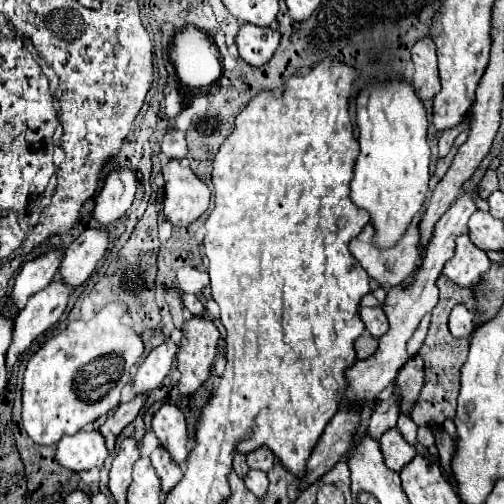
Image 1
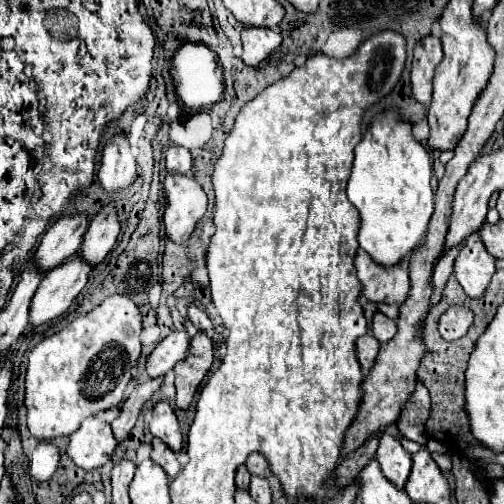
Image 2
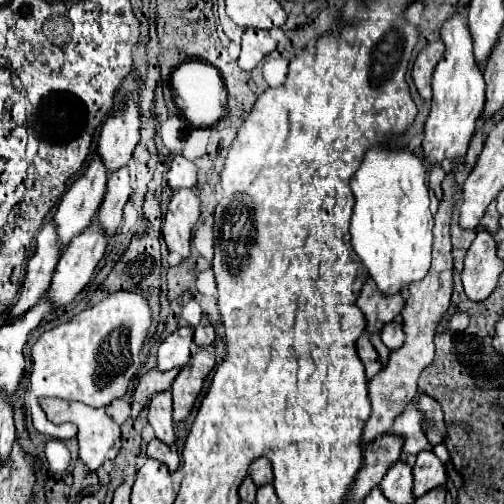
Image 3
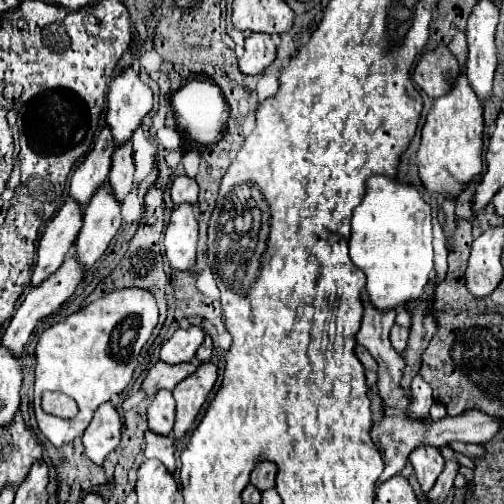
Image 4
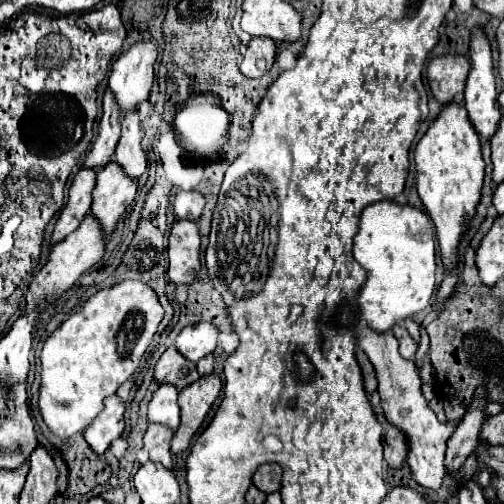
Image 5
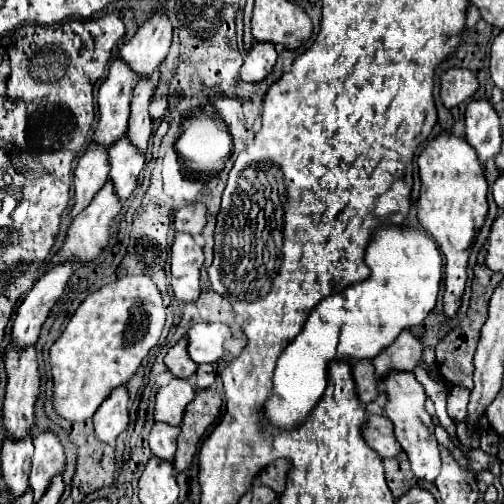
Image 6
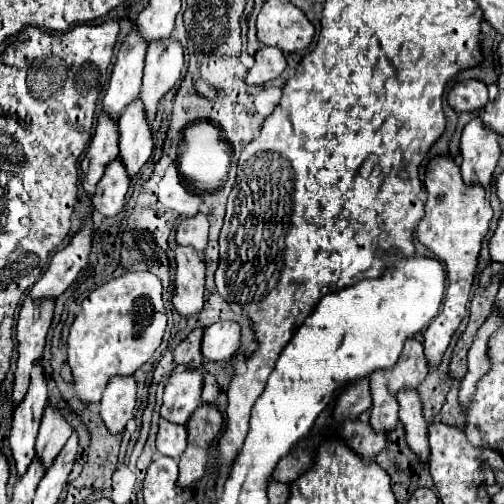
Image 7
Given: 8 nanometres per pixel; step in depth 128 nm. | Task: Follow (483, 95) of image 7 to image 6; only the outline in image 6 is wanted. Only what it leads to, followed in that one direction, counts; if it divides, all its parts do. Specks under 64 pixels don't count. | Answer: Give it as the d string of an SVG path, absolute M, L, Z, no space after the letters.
M450 68L440 74L440 100L446 108L472 98L478 90L478 80L474 72L466 68Z

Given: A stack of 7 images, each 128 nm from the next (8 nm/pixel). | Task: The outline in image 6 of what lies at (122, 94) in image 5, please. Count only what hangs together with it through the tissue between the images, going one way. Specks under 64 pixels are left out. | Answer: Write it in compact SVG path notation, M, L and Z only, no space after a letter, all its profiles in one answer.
M164 12L154 14L118 52L118 58L136 74L150 76L166 58L172 42L172 24Z

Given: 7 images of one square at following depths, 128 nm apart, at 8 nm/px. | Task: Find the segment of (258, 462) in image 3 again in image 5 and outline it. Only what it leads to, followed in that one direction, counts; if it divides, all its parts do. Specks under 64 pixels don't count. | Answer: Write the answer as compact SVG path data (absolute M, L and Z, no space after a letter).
M262 464L254 474L254 486L266 494L280 490L282 468L278 464Z

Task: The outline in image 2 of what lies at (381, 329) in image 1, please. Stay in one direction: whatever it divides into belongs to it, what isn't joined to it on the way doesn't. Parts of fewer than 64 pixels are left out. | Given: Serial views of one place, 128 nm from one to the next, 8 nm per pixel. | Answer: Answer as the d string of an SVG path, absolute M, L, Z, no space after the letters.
M376 312L372 318L372 334L374 338L378 338L382 344L386 344L388 340L394 338L396 334L396 322L390 320L388 316L384 316L382 312Z

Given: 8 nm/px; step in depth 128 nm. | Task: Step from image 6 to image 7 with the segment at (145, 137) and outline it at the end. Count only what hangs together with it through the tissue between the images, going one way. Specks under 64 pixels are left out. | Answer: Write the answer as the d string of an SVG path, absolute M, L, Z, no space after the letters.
M174 38L148 46L144 76L142 76L142 92L140 92L148 124L154 122L158 100L178 82L184 64L182 56L184 56L182 46Z

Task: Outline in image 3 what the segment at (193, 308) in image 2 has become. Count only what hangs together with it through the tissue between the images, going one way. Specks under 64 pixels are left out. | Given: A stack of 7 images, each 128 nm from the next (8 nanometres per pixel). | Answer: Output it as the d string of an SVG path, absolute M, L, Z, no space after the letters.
M202 316L200 324L194 328L194 342L200 348L214 344L214 326L210 324L210 320L206 316Z

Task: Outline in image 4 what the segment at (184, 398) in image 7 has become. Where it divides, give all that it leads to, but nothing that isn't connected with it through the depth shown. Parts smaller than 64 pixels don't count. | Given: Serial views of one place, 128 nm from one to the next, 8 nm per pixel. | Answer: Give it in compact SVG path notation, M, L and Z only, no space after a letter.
M160 390L148 406L150 432L168 436L174 426L174 398L170 390Z

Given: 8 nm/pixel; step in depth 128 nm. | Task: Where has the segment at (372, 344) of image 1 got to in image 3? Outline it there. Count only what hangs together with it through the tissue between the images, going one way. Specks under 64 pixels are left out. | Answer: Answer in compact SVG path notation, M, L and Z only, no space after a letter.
M362 334L362 336L358 338L356 350L358 350L358 356L360 356L364 368L366 368L366 378L370 380L370 378L376 376L376 372L380 372L380 368L382 368L380 356L378 356L378 352L374 350L374 346L370 344L370 340L368 340L366 334Z

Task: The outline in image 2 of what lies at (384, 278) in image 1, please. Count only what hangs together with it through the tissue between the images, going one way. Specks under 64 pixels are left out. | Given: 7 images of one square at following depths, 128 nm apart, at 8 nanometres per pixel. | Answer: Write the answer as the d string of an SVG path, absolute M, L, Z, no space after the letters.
M358 248L354 266L358 270L358 278L364 284L362 296L372 302L386 302L386 304L400 304L406 300L410 290L408 270L402 264L392 268L384 268L376 264L362 248Z

